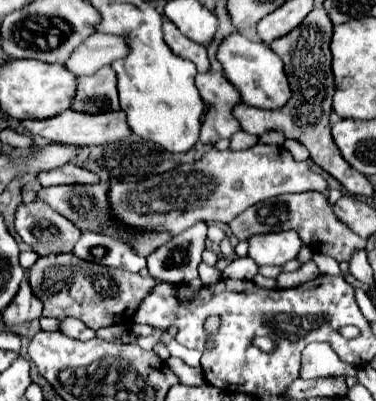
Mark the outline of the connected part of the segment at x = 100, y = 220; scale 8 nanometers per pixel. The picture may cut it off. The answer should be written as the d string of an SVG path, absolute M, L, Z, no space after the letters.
M71 184L71 186L53 186L53 188L41 188L37 192L37 198L47 202L53 210L57 210L61 216L65 216L67 220L71 220L75 226L79 226L81 232L93 232L93 234L103 234L109 236L113 240L125 242L129 244L135 254L147 258L147 254L155 252L159 246L163 246L165 242L169 242L173 236L167 232L151 232L151 230L133 230L129 226L125 226L123 222L119 222L113 216L111 210L111 202L109 202L109 186L105 184Z

